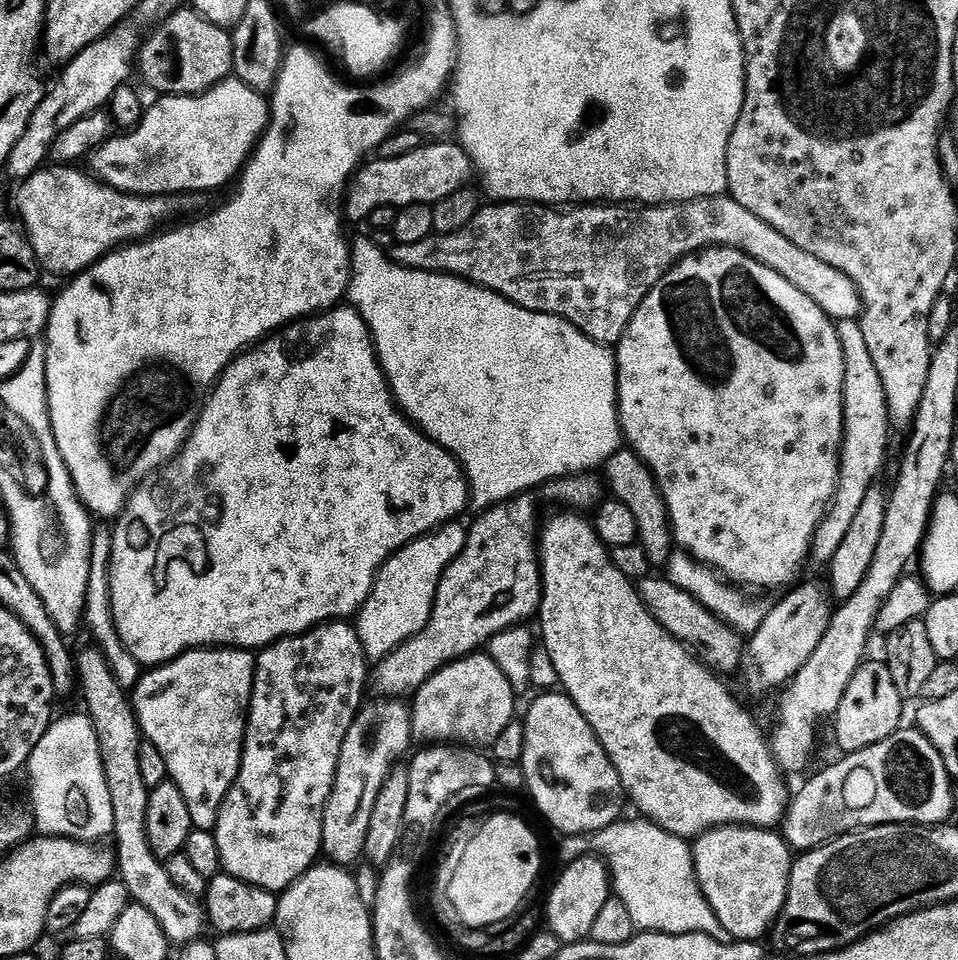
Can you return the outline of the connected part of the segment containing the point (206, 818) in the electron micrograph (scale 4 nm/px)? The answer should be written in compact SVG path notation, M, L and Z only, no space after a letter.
M194 648L191 652L182 653L177 660L172 660L169 664L161 664L145 672L148 673L137 682L136 689L131 689L130 692L130 699L136 713L136 721L140 723L143 739L147 743L149 740L156 747L157 754L164 759L164 764L168 767L167 779L176 784L178 790L181 791L182 798L185 799L186 807L190 812L193 829L201 832L212 832L215 829L222 802L238 778L238 770L244 753L244 735L248 729L248 706L252 703L252 691L254 690L256 656L247 648Z

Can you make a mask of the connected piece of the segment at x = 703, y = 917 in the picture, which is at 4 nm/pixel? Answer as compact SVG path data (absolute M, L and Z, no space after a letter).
M621 818L591 837L591 851L606 861L615 899L620 900L622 906L626 908L626 914L632 919L633 929L640 932L665 932L675 936L701 932L703 936L719 937L722 929L710 902L704 897L704 891L700 888L689 841L683 836L675 836L662 830L651 820L635 819Z

